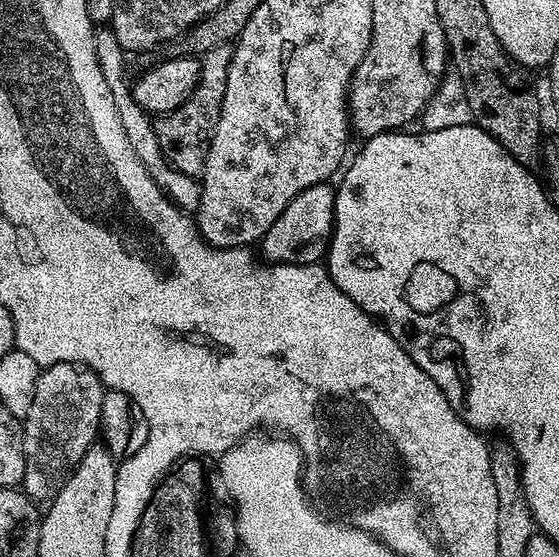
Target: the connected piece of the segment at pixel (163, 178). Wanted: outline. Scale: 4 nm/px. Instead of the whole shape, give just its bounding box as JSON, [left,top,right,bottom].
[96,27,201,213]

